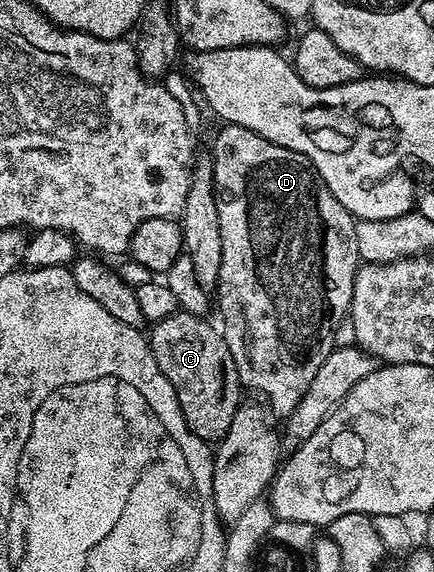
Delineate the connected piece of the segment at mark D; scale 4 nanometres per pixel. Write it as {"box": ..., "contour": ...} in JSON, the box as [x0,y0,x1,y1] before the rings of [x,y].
{"box":[214,124,360,418],"contour":[[[226,124],[218,132],[214,140],[214,197],[216,210],[220,214],[220,242],[224,242],[224,254],[220,258],[220,278],[216,289],[216,308],[222,311],[220,331],[228,342],[228,350],[232,350],[232,362],[236,362],[238,377],[243,389],[259,392],[267,409],[275,417],[285,418],[296,410],[300,398],[308,394],[312,380],[320,371],[320,366],[332,354],[336,347],[334,339],[338,336],[338,327],[347,319],[354,293],[354,276],[360,267],[360,257],[356,246],[356,221],[354,215],[340,202],[336,202],[336,194],[328,190],[328,186],[318,177],[317,170],[310,165],[310,159],[304,154],[296,154],[296,150],[288,150],[284,146],[276,146],[276,142],[268,142],[268,138],[260,138],[252,130],[244,126]]]}

